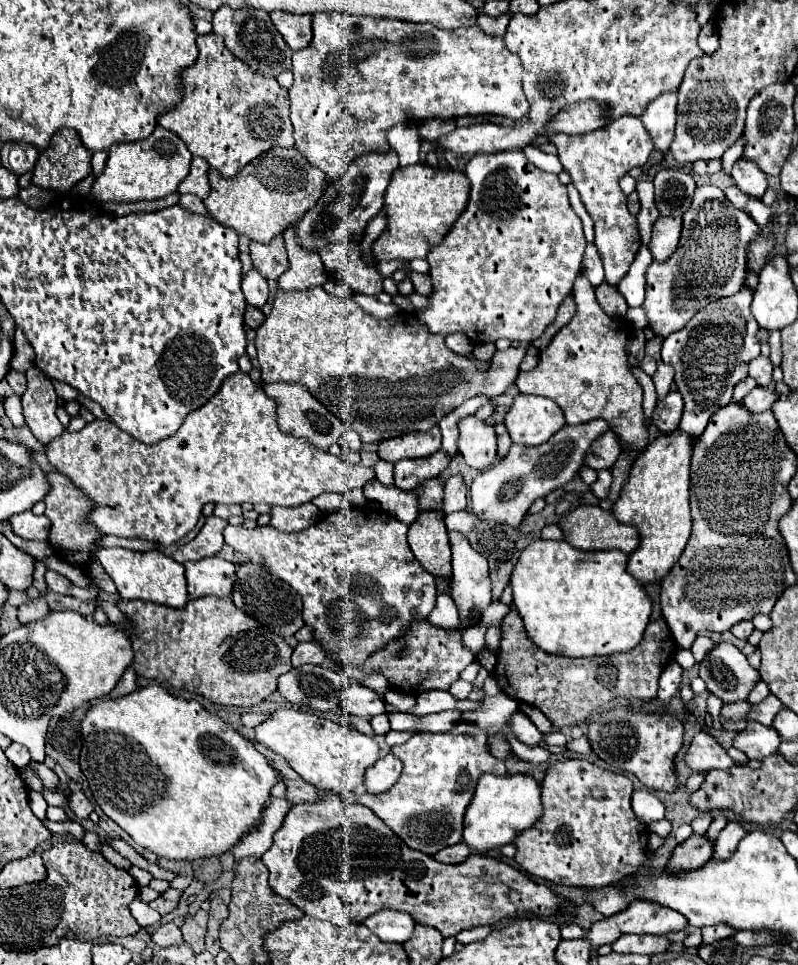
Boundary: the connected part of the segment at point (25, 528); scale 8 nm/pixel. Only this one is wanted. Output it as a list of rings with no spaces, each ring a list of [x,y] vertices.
[[[32,511],[18,513],[10,517],[12,531],[20,535],[22,539],[36,539],[36,541],[46,541],[48,531],[50,531],[50,519],[46,515],[34,515]]]

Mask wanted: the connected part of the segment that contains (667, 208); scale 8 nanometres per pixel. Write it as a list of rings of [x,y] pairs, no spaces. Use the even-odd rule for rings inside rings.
[[[660,169],[654,177],[656,207],[664,217],[682,217],[690,205],[696,183],[682,169]]]

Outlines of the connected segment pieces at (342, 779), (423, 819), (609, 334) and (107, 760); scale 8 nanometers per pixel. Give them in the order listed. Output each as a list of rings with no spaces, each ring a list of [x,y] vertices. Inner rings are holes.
[[[276,709],[266,721],[254,727],[254,741],[266,745],[270,751],[282,755],[288,765],[308,783],[320,791],[356,793],[362,789],[364,771],[378,761],[378,743],[354,727],[322,719],[314,713],[296,709]]]
[[[466,721],[454,725],[446,733],[416,733],[406,743],[394,745],[390,749],[390,753],[396,755],[404,765],[398,781],[390,787],[390,791],[386,791],[382,795],[364,793],[364,795],[356,795],[352,799],[370,807],[390,829],[394,829],[394,833],[400,835],[400,839],[408,847],[420,849],[428,855],[434,855],[442,847],[456,845],[458,841],[462,841],[462,823],[460,821],[464,819],[464,811],[474,795],[480,775],[484,775],[484,773],[492,773],[492,775],[500,775],[500,777],[506,775],[504,761],[492,757],[492,753],[488,751],[486,731],[478,729],[474,723],[466,723]]]
[[[578,275],[574,281],[572,297],[576,301],[572,321],[554,335],[544,351],[540,351],[538,365],[532,371],[518,375],[516,387],[520,393],[542,395],[558,403],[570,425],[586,423],[596,417],[610,421],[612,431],[620,435],[624,447],[640,451],[648,443],[648,427],[642,413],[642,387],[628,371],[626,343],[632,331],[630,323],[626,323],[626,319],[608,317],[600,309],[594,287],[584,275]]]
[[[160,685],[142,687],[142,689],[136,689],[134,693],[118,697],[118,699],[102,697],[86,713],[86,717],[82,721],[82,733],[84,733],[84,743],[82,743],[82,751],[80,751],[80,767],[90,783],[90,791],[94,795],[96,803],[114,823],[118,823],[132,837],[134,843],[138,843],[138,845],[150,849],[152,853],[156,853],[158,857],[166,857],[166,859],[198,861],[198,859],[206,859],[206,857],[220,857],[222,853],[230,851],[242,839],[242,835],[250,833],[254,827],[258,827],[262,823],[264,809],[270,803],[270,791],[280,781],[278,771],[274,771],[270,761],[254,747],[252,741],[244,739],[234,729],[224,729],[224,721],[220,717],[212,715],[210,711],[206,711],[196,699],[192,699],[192,701],[178,699]]]

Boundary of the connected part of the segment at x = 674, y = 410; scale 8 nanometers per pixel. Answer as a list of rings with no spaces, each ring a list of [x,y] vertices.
[[[672,391],[666,399],[656,403],[652,421],[662,433],[672,433],[678,429],[678,423],[682,419],[682,409],[684,409],[682,397],[678,395],[678,391]]]

